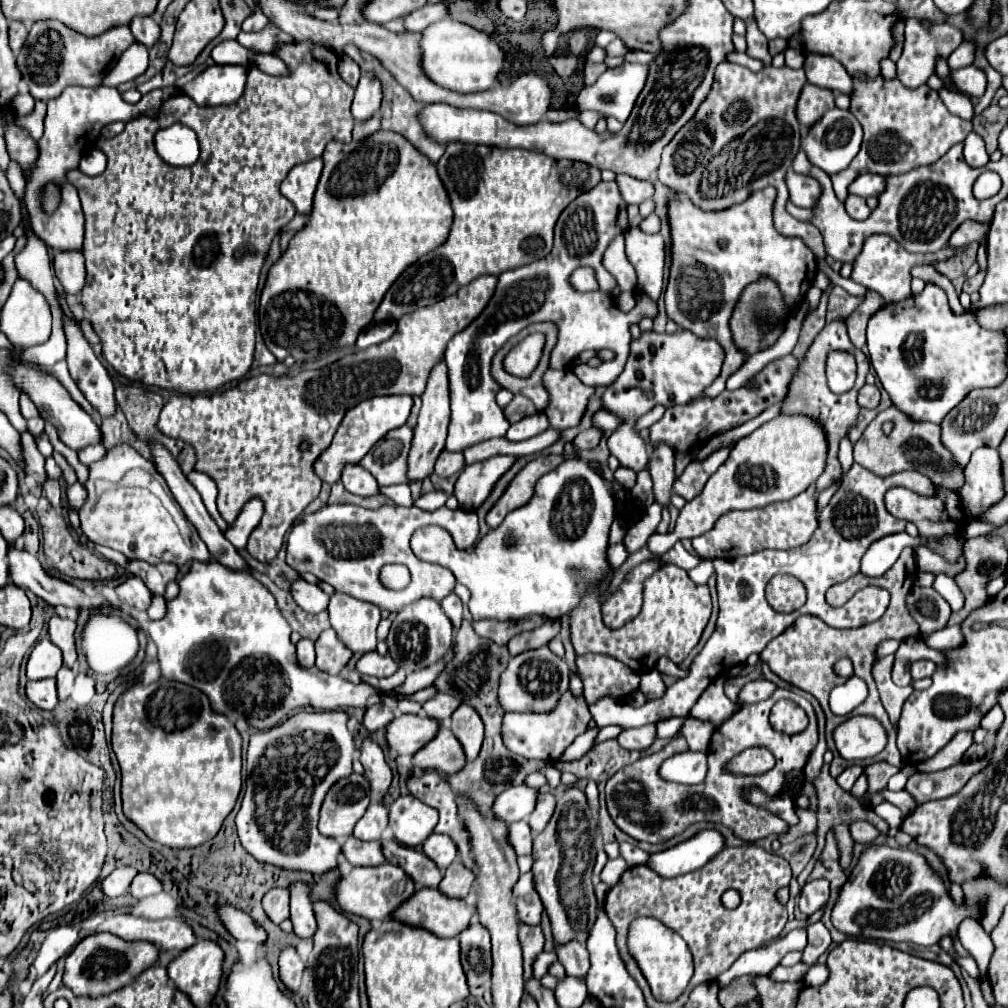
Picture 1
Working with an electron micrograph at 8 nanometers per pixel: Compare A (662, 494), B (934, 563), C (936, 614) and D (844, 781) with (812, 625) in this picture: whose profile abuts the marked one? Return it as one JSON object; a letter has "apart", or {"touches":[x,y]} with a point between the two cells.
{"A":"apart","B":{"touches":[915,560]},"C":{"touches":[908,610]},"D":{"touches":[842,770]}}

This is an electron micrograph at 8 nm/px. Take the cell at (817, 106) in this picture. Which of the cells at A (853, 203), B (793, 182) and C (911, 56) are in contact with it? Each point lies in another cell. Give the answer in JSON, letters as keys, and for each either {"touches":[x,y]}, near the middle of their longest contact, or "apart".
{"A":"apart","B":"apart","C":"apart"}

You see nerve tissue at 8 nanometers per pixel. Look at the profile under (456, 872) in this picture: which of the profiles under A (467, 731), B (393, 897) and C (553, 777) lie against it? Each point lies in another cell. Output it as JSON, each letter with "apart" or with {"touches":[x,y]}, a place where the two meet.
{"A":"apart","B":"apart","C":"apart"}

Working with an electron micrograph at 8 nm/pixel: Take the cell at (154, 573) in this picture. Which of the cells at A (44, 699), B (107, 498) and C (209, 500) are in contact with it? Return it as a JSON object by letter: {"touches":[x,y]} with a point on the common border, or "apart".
{"A":"apart","B":{"touches":[137,559]},"C":"apart"}

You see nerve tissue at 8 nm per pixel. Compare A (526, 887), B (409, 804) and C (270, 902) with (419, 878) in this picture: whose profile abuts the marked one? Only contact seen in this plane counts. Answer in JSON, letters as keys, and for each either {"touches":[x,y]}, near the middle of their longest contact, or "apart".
{"A":"apart","B":{"touches":[403,844]},"C":"apart"}

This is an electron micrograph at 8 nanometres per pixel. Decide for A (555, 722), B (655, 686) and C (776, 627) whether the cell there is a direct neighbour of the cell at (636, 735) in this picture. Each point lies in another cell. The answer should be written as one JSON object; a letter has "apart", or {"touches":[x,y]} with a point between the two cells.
{"A":"apart","B":"apart","C":{"touches":[639,726]}}

